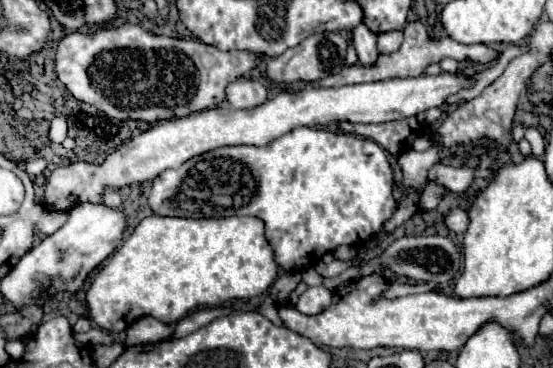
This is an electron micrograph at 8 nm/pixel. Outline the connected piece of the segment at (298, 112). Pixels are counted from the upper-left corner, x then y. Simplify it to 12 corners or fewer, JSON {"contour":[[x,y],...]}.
{"contour":[[462,72],[280,92],[166,120],[96,166],[52,172],[40,202],[102,202],[298,126],[390,122],[470,88]]}

